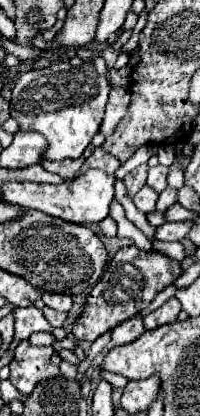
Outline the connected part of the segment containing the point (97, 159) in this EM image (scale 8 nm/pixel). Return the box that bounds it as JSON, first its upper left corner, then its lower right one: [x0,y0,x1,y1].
[73,147,119,179]

